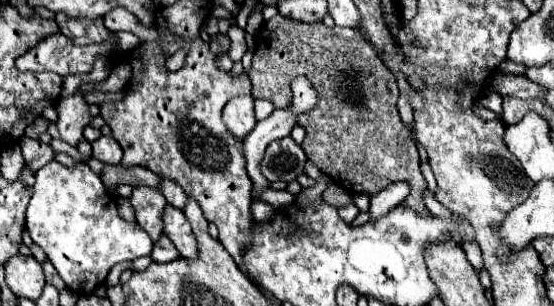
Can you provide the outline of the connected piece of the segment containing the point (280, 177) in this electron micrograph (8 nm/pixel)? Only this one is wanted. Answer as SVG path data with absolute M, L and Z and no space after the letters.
M283 137L279 141L273 141L261 159L261 171L263 177L269 181L295 181L303 173L307 157L303 149L291 139Z

